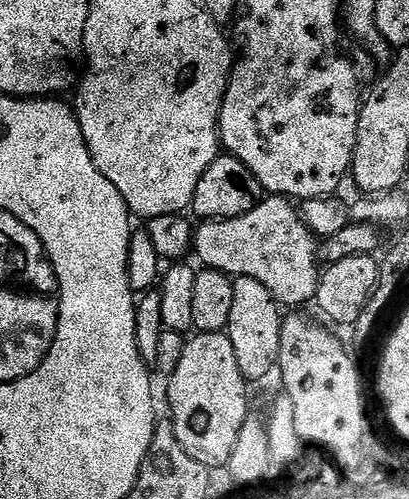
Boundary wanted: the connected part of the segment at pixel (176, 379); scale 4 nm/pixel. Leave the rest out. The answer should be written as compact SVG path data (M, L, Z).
M197 332L192 337L186 341L183 357L179 359L175 372L168 375L167 378L167 382L169 382L169 410L173 413L171 415L173 431L179 444L183 444L183 452L187 452L187 456L199 460L199 464L210 468L216 468L216 466L225 468L228 467L231 460L235 442L239 439L240 429L251 417L248 390L250 387L247 385L247 379L243 376L243 372L239 372L239 360L235 360L235 348L231 348L228 333L203 334Z

